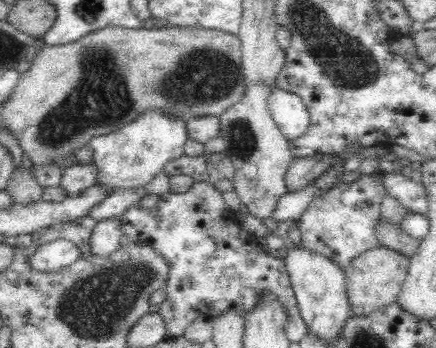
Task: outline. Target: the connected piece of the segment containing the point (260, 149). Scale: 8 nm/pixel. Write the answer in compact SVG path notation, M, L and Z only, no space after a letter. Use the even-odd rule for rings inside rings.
M254 84L247 88L242 101L219 116L221 121L220 129L222 130L222 141L226 147L224 153L231 158L236 167L233 189L240 197L241 203L244 203L248 208L248 212L263 222L272 218L272 209L276 205L276 201L289 192L285 185L286 173L293 155L290 151L289 140L282 135L270 116L267 100L271 89L262 84Z

